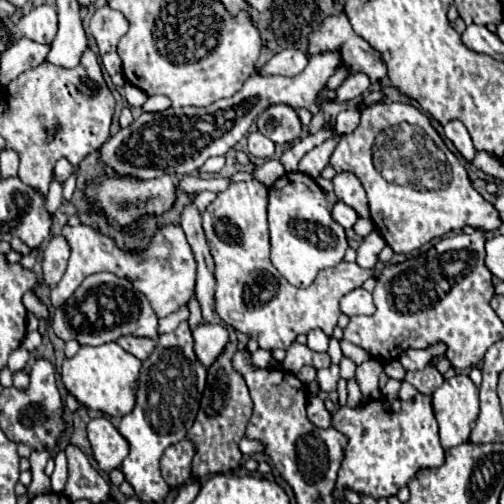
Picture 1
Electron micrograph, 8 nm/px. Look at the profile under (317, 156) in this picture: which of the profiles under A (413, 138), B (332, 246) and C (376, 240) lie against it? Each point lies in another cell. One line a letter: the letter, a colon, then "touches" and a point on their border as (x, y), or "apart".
A: touches (333, 149)
B: touches (307, 174)
C: apart

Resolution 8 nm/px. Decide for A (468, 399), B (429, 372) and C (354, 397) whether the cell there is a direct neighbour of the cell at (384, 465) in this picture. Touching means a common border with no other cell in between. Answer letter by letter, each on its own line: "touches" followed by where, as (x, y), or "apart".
A: touches (437, 423)
B: touches (423, 393)
C: touches (357, 406)

